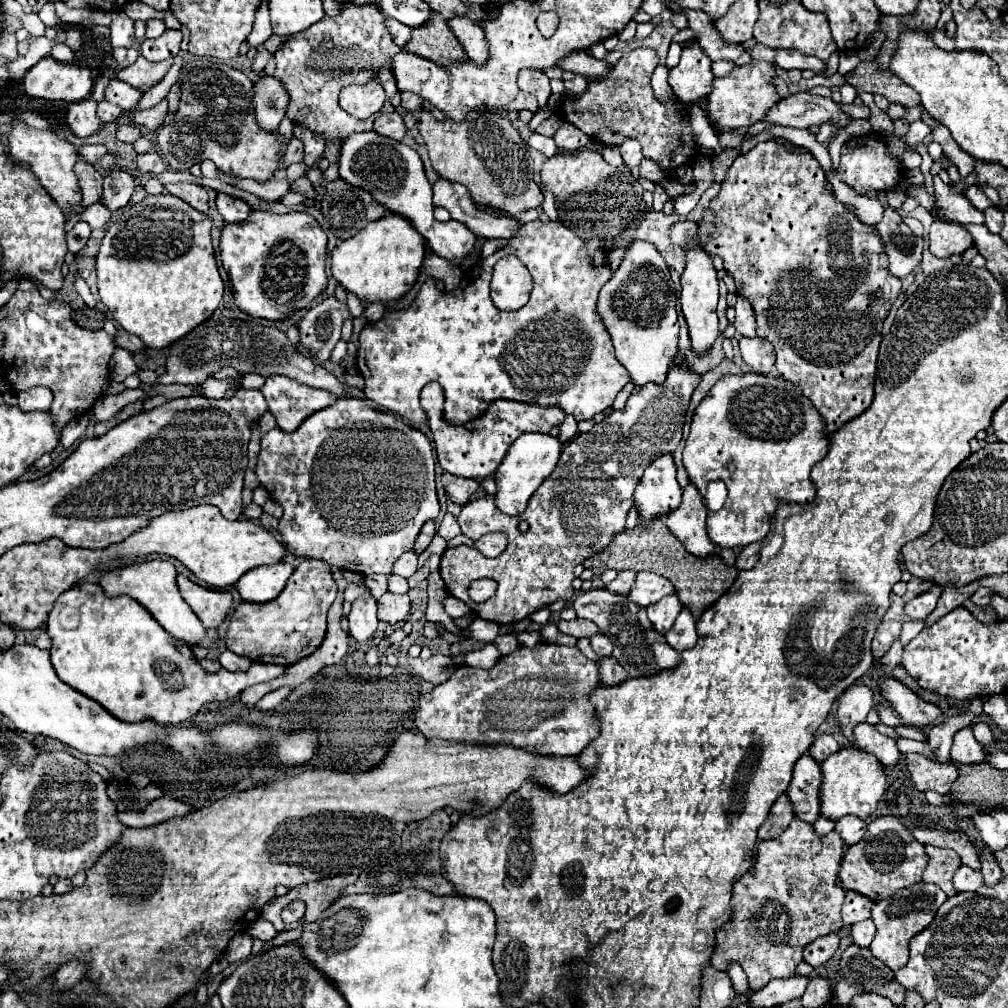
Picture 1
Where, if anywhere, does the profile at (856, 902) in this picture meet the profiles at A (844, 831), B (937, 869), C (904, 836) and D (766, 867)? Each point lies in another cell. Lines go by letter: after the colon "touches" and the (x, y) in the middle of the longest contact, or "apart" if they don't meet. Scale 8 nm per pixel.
A: apart
B: apart
C: touches (861, 893)
D: touches (841, 909)

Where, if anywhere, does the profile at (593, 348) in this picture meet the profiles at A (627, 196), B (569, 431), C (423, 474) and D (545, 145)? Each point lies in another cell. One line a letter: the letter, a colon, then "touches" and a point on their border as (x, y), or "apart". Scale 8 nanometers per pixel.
A: touches (582, 238)
B: touches (573, 416)
C: touches (390, 412)
D: apart

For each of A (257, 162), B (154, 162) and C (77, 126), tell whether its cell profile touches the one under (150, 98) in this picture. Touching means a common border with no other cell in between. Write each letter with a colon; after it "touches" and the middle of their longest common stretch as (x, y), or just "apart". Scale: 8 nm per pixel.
A: touches (179, 71)
B: apart
C: apart

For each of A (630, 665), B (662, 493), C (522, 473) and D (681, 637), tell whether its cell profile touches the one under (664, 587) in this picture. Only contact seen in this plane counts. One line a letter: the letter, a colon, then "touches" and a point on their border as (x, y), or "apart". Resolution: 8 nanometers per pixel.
A: touches (633, 601)
B: apart
C: apart
D: apart

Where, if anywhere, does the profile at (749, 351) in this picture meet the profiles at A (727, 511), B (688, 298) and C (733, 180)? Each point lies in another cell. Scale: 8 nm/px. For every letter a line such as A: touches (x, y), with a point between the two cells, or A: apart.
A: touches (761, 373)
B: apart
C: touches (773, 348)

